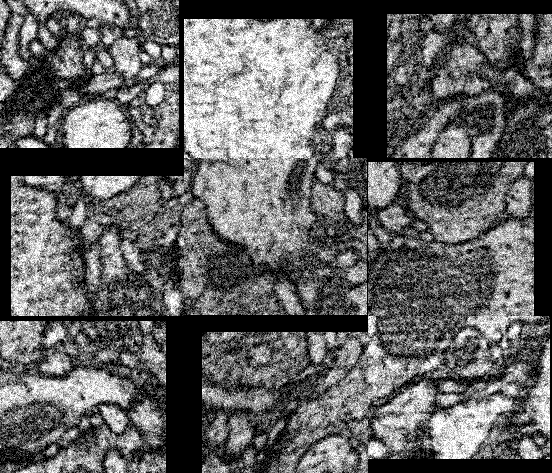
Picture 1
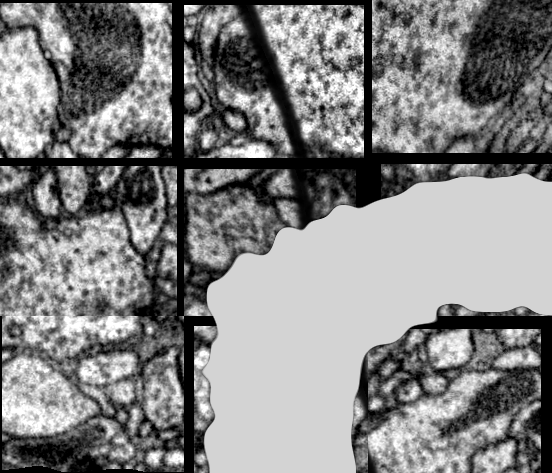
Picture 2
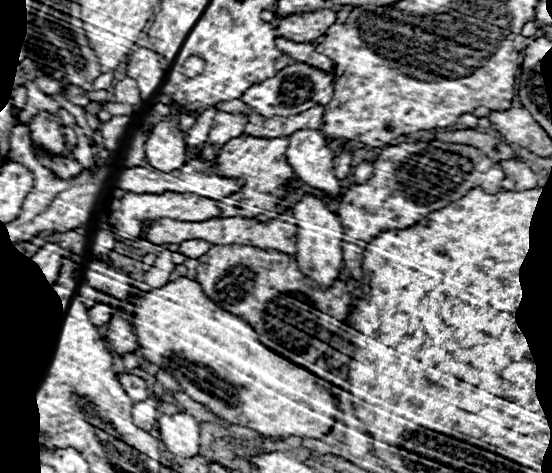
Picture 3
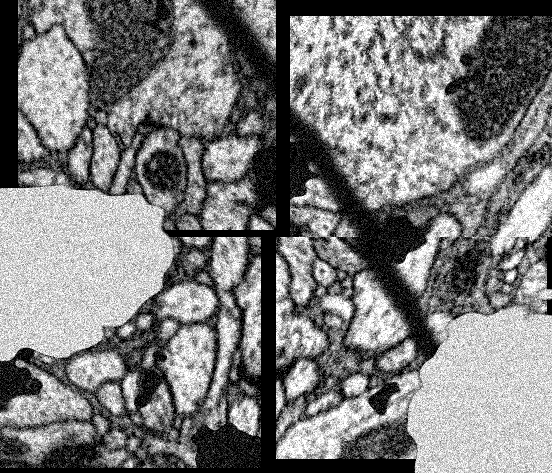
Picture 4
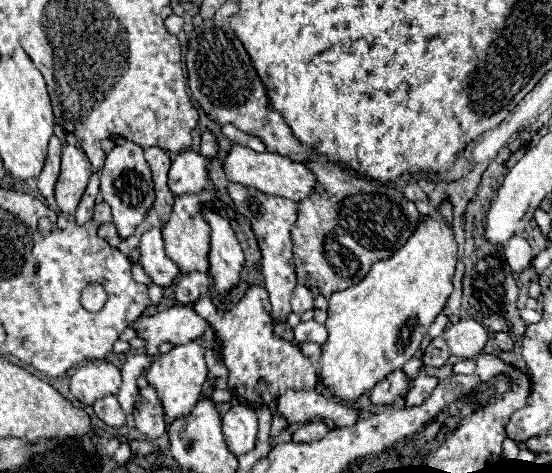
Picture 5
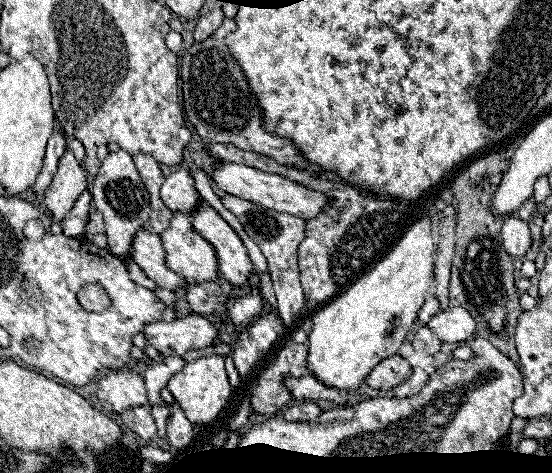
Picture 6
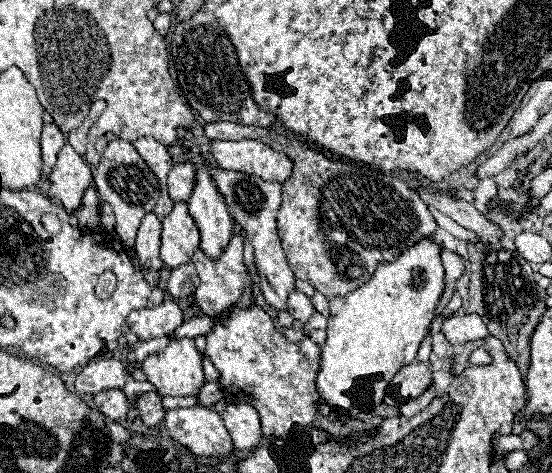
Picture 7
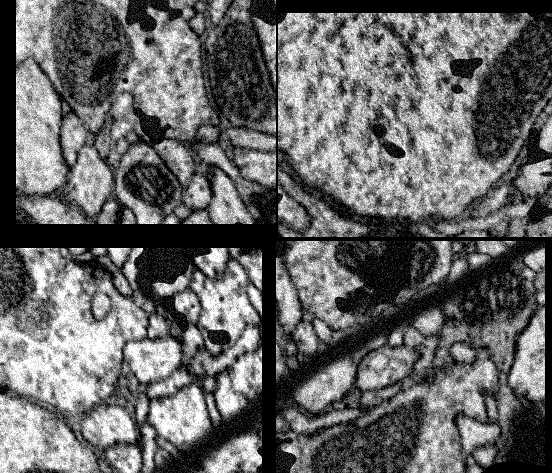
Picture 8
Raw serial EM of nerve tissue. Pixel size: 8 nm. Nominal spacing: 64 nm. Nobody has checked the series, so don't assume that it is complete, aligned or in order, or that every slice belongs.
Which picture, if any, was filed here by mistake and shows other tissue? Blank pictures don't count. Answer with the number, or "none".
1

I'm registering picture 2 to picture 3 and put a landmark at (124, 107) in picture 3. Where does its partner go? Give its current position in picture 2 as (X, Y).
(138, 400)

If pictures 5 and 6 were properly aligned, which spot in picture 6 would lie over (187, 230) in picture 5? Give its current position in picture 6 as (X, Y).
(193, 242)

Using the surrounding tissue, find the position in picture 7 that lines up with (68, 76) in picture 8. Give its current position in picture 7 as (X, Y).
(48, 85)

